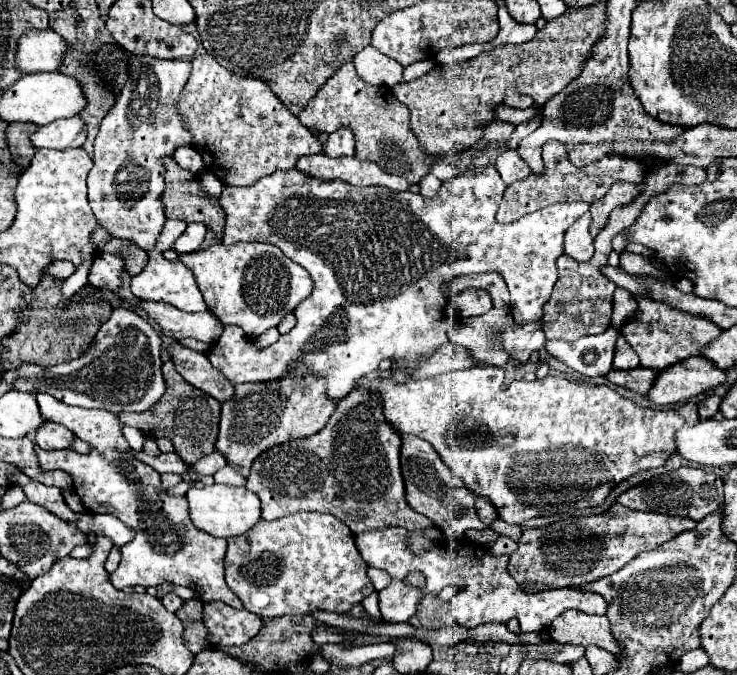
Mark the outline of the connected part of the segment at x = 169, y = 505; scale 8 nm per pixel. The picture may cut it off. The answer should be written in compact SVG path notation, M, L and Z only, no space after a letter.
M37 393L37 403L45 421L65 425L75 437L91 445L87 455L79 455L71 450L45 451L35 443L41 469L63 469L71 473L75 493L81 497L87 511L119 517L125 525L129 525L129 529L135 531L133 541L121 547L121 563L117 571L111 573L111 583L117 589L125 589L135 585L151 587L165 581L193 589L205 603L223 601L235 609L241 609L241 599L223 579L227 541L209 537L209 533L201 533L191 523L187 513L187 497L167 493L161 485L161 475L133 455L133 449L121 435L117 415L103 409L69 407L47 393Z

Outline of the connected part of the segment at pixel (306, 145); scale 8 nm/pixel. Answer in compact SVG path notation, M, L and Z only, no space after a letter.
M209 53L197 55L191 65L193 71L181 93L179 111L185 117L185 127L193 133L193 149L201 153L205 167L209 165L209 171L223 183L253 185L265 175L295 167L297 157L323 149L317 135L285 109L265 81L237 77Z

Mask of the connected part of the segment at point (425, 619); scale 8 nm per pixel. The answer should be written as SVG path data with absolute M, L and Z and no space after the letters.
M425 595L417 605L415 615L407 623L413 627L441 629L447 625L455 625L455 617L449 611L449 603L439 595Z

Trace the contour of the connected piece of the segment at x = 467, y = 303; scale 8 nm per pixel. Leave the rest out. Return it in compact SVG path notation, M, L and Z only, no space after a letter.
M467 289L459 297L455 297L453 303L461 311L463 317L483 315L493 307L491 295L487 291L483 291L483 289Z

